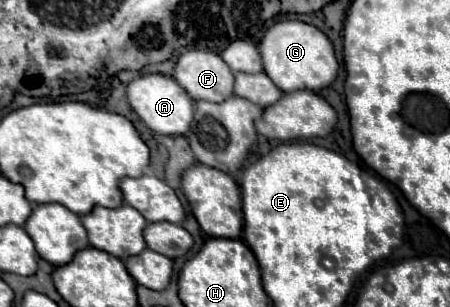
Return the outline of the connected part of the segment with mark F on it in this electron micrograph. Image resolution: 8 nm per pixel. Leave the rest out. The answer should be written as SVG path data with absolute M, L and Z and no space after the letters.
M189 50L181 54L173 78L193 100L223 102L233 96L233 72L215 52Z

